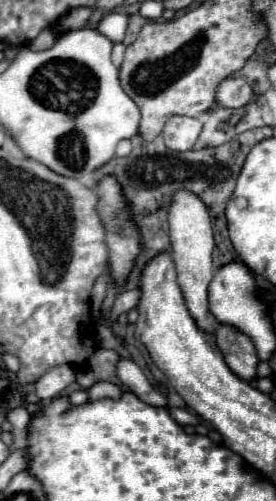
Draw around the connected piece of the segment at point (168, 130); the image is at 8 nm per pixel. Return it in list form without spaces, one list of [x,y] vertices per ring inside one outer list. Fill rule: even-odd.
[[[171,116],[163,128],[163,140],[169,150],[191,150],[203,130],[199,118]]]

